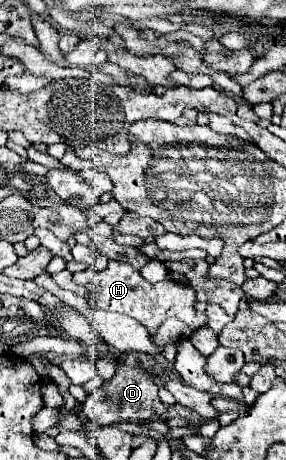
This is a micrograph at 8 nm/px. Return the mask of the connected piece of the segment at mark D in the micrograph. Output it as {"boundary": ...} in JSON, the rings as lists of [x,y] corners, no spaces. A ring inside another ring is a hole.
{"boundary":[[[125,351],[117,355],[117,371],[115,375],[105,381],[99,389],[87,395],[87,401],[83,403],[83,413],[93,425],[113,425],[121,421],[137,423],[137,421],[165,421],[169,417],[181,417],[187,421],[189,427],[199,427],[203,419],[189,407],[185,405],[165,405],[159,399],[159,385],[153,377],[153,367],[155,367],[155,357],[151,353],[141,353],[141,351]]]}

